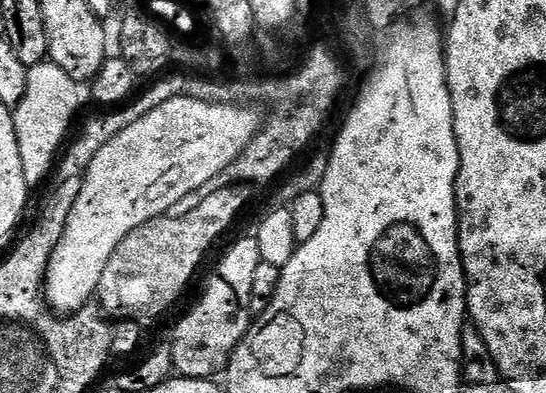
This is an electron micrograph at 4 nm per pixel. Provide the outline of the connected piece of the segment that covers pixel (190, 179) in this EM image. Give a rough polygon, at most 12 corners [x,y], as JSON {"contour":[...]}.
{"contour":[[176,97],[110,139],[50,259],[71,315],[122,239],[225,171],[247,104]]}

